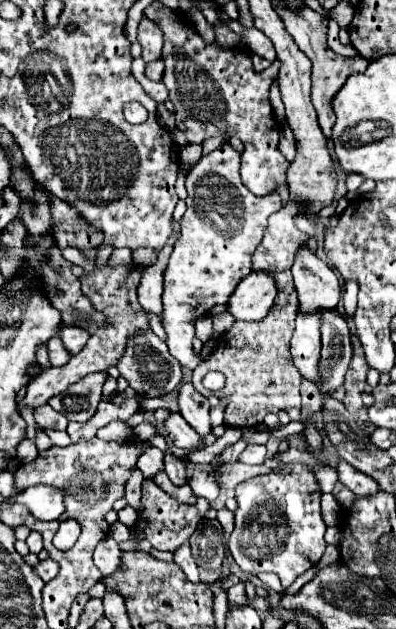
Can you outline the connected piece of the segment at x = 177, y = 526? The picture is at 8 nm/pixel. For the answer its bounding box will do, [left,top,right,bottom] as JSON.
[130,479,210,551]

